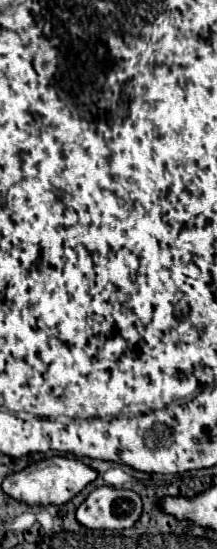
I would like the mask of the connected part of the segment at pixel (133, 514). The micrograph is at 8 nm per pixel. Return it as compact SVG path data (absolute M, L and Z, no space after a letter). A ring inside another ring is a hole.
M100 486L78 506L76 518L82 526L94 530L130 528L142 516L142 498L124 488Z

